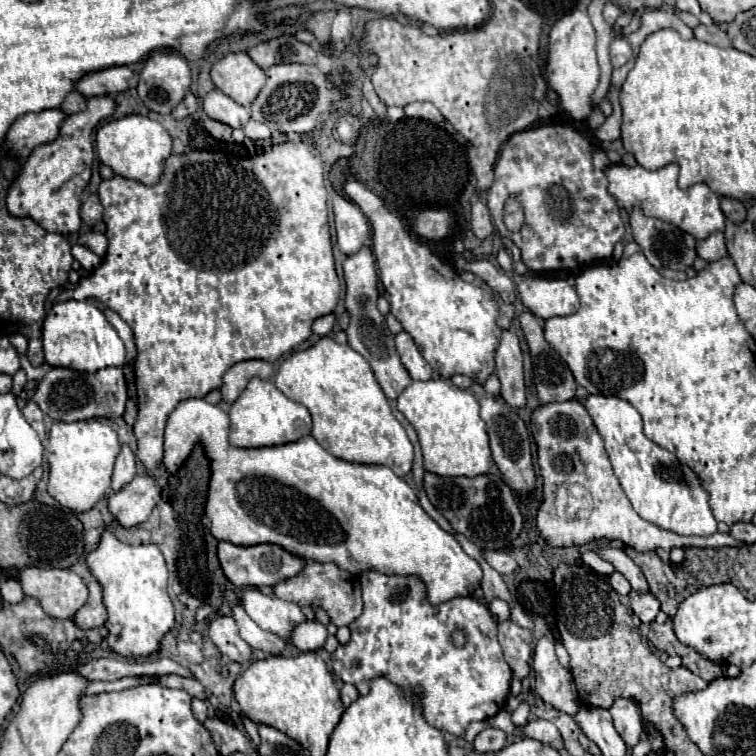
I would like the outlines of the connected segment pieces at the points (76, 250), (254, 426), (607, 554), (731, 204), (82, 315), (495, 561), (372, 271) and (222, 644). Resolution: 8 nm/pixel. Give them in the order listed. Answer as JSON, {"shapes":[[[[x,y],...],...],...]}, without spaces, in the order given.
{"shapes":[[[[72,245],[72,255],[74,255],[74,259],[86,269],[86,271],[92,271],[92,269],[96,269],[98,265],[100,265],[100,257],[98,255],[94,255],[90,249],[86,249],[86,247],[82,247],[82,245]]],[[[258,377],[248,383],[246,391],[230,407],[230,443],[234,447],[266,447],[290,443],[302,435],[308,435],[310,427],[312,419],[304,405],[290,401],[274,387],[274,383]]],[[[596,545],[596,547],[594,547],[594,553],[596,553],[598,557],[602,557],[604,561],[610,561],[610,563],[614,565],[614,569],[616,569],[618,573],[622,573],[636,591],[646,591],[646,589],[648,589],[648,583],[646,583],[644,573],[642,573],[640,567],[624,553],[624,549],[614,549],[614,547],[610,547],[610,545]]],[[[720,197],[720,207],[722,207],[722,213],[734,223],[742,223],[742,219],[746,219],[746,207],[738,199]]],[[[88,301],[56,303],[42,325],[44,357],[52,367],[68,367],[76,371],[94,373],[104,367],[122,367],[126,363],[126,349],[116,329],[108,323],[104,313]]],[[[484,551],[484,557],[492,565],[492,569],[496,569],[500,575],[514,573],[518,569],[518,563],[504,551]]],[[[364,245],[358,253],[346,257],[344,261],[344,279],[346,279],[346,311],[350,313],[350,325],[346,329],[348,335],[348,345],[358,351],[372,367],[384,395],[388,399],[396,399],[410,383],[410,375],[408,371],[402,367],[400,357],[396,353],[394,347],[394,337],[386,325],[386,319],[380,315],[378,311],[378,297],[380,297],[380,289],[378,289],[378,273],[376,273],[376,259],[374,253],[368,245]]],[[[216,617],[210,621],[208,635],[218,651],[236,663],[250,661],[252,647],[238,635],[238,627],[232,617]]]]}

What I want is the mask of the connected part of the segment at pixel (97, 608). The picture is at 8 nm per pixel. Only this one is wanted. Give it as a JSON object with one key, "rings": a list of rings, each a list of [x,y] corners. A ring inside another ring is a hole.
{"rings":[[[90,581],[88,583],[88,601],[84,603],[84,607],[80,607],[76,611],[76,615],[72,617],[74,625],[80,629],[94,629],[94,627],[102,627],[106,623],[106,607],[102,603],[102,589],[98,585],[98,581]]]}

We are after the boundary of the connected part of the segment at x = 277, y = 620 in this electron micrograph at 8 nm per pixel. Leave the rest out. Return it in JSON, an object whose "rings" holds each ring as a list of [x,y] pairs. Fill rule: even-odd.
{"rings":[[[254,587],[242,589],[240,603],[262,629],[276,633],[280,637],[286,637],[294,625],[306,619],[296,603],[264,595],[260,589]]]}

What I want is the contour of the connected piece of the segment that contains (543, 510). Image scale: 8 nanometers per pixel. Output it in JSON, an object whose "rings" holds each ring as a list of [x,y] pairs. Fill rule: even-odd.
{"rings":[[[576,399],[560,401],[560,403],[548,403],[540,405],[532,413],[530,423],[532,435],[538,445],[538,465],[544,479],[544,501],[540,505],[536,523],[542,533],[542,537],[554,545],[584,545],[600,539],[622,539],[628,547],[634,547],[636,551],[652,551],[652,549],[672,549],[672,547],[724,547],[724,545],[738,545],[736,539],[732,539],[730,533],[714,533],[708,537],[692,535],[682,537],[672,531],[660,529],[648,521],[644,521],[626,499],[614,471],[608,459],[608,453],[604,449],[604,443],[584,409],[584,405]],[[578,483],[592,495],[592,513],[586,519],[560,519],[556,511],[556,493],[562,485]]]}

